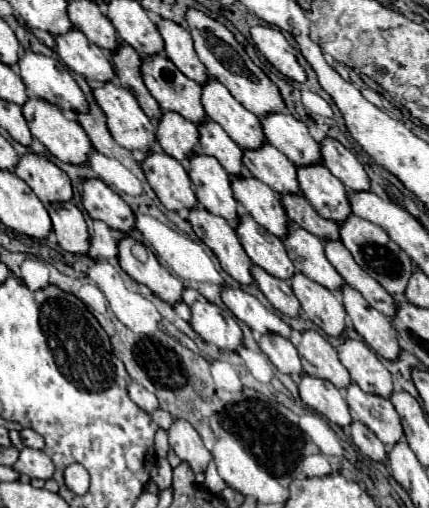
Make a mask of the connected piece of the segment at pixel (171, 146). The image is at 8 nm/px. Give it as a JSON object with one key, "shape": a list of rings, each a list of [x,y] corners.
{"shape":[[[167,111],[157,121],[157,143],[177,161],[189,157],[195,151],[197,141],[199,133],[195,133],[195,123],[187,121],[179,113]]]}

